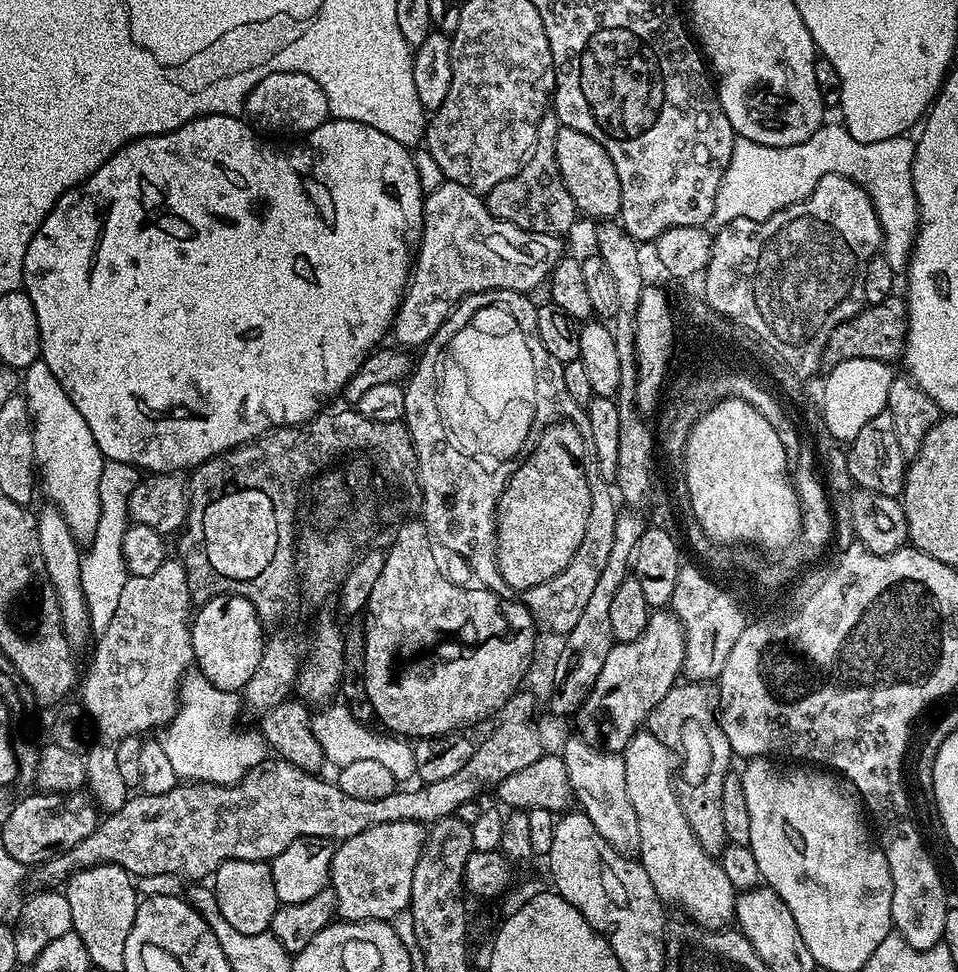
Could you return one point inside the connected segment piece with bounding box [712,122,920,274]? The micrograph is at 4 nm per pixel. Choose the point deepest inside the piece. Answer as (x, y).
(760, 180)

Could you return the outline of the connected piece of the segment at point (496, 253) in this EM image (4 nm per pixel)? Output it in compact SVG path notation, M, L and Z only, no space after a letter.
M451 182L440 184L438 190L427 193L424 198L424 225L420 247L416 250L412 275L408 277L408 287L404 289L396 319L392 321L391 339L396 339L395 343L401 349L419 349L432 339L432 335L444 325L444 319L449 312L466 296L490 290L531 293L531 288L536 288L539 284L541 287L547 281L554 266L560 261L560 242L560 236L527 232L510 222L497 220L490 214L487 203L466 186Z

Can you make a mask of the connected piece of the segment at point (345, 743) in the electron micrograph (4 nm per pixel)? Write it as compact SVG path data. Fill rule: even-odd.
M329 703L321 707L320 712L311 717L310 727L318 746L324 751L325 761L333 760L336 766L343 766L357 761L375 761L379 765L386 766L390 770L397 782L408 782L416 776L416 767L414 766L414 754L412 753L412 744L407 739L397 738L392 734L383 734L379 736L376 732L371 732L364 724L359 724L352 717L352 712L344 704Z

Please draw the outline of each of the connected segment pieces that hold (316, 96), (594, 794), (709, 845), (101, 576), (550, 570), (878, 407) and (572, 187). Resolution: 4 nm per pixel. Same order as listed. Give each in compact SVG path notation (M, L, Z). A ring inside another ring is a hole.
M276 73L262 78L262 82L258 82L258 86L254 86L254 90L250 90L248 99L244 102L243 111L246 116L248 112L249 117L247 116L247 119L261 133L277 132L280 136L296 136L292 138L303 137L330 119L326 94L322 94L322 86L318 86L318 82L314 82L314 78L293 73Z
M579 738L566 741L562 755L579 811L586 813L590 822L594 822L594 830L598 830L598 834L602 834L602 838L606 838L614 850L623 856L635 857L640 851L642 834L638 831L638 814L634 814L630 793L626 791L626 762L623 755L605 752Z
M677 682L650 710L646 721L647 731L662 742L671 750L675 763L678 767L674 772L674 783L676 786L676 797L682 806L682 814L686 814L686 822L690 822L690 830L694 830L694 838L698 838L698 846L706 850L706 854L717 858L724 855L725 848L728 847L728 835L726 834L726 825L722 819L722 782L728 775L728 768L734 761L734 753L730 742L726 742L726 734L722 730L718 719L718 709L720 706L720 694L717 685L712 682Z
M105 461L102 481L99 482L99 501L102 502L102 512L99 515L97 533L81 555L80 569L82 570L82 590L86 598L88 617L91 622L91 633L101 636L113 616L117 612L119 595L130 575L125 566L122 554L122 538L130 527L128 514L129 494L140 481L139 469L132 464Z
M565 420L553 421L539 434L536 448L524 462L522 460L517 465L496 507L496 561L503 581L514 592L523 592L549 581L570 564L585 537L594 499L589 488L590 474L584 466L584 456L586 460L588 454L585 435Z
M854 358L843 361L830 369L824 380L824 424L828 427L828 435L837 442L851 442L874 418L874 414L885 411L888 406L888 391L894 378L893 365L883 360L867 360Z
M560 127L554 142L554 154L558 158L558 170L564 179L570 198L574 198L577 213L597 216L597 221L619 217L622 202L622 186L618 182L618 170L610 162L610 154L590 134L582 134L573 128Z

